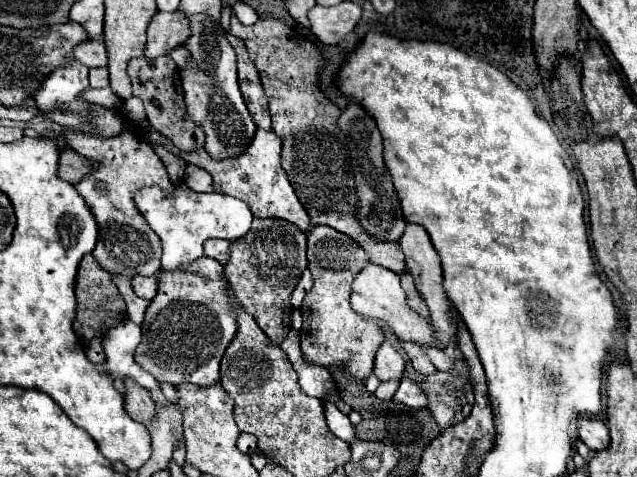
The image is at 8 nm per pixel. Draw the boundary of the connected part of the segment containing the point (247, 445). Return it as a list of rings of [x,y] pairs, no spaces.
[[[241,434],[239,440],[237,440],[237,448],[239,448],[241,452],[245,452],[245,454],[257,452],[257,440],[255,440],[255,436],[251,436],[251,434]]]

